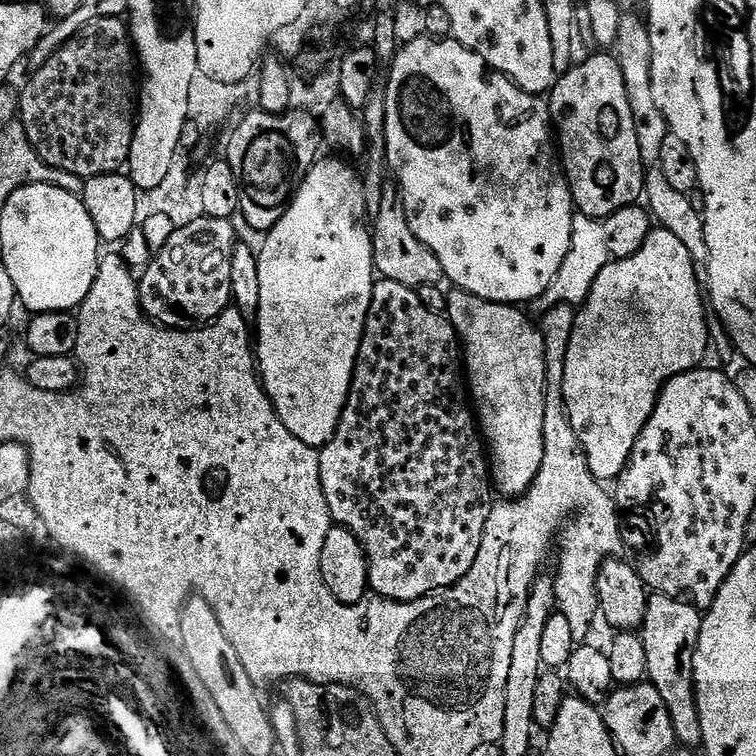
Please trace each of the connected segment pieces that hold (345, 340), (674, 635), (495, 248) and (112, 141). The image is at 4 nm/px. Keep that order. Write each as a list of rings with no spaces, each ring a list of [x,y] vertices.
[[[324,158],[317,159],[313,164],[311,170],[306,174],[306,178],[300,184],[300,188],[296,191],[295,196],[292,197],[292,203],[288,205],[286,214],[282,214],[282,218],[276,223],[271,230],[269,230],[263,237],[264,245],[259,245],[258,255],[260,261],[258,262],[258,287],[262,289],[262,302],[260,303],[260,309],[258,314],[254,318],[254,355],[258,361],[258,375],[264,385],[264,392],[270,398],[270,402],[274,406],[274,410],[278,414],[278,418],[282,418],[282,422],[286,426],[286,430],[290,430],[290,434],[294,434],[294,438],[298,438],[302,442],[306,442],[306,446],[315,448],[317,450],[324,447],[325,444],[330,442],[330,438],[335,434],[336,427],[340,421],[340,416],[344,413],[344,407],[348,401],[348,391],[352,385],[352,372],[356,369],[356,359],[358,358],[358,350],[360,349],[360,339],[364,333],[364,323],[368,317],[368,311],[370,310],[370,298],[372,297],[372,285],[376,283],[378,276],[376,270],[376,261],[374,259],[374,245],[372,233],[370,231],[370,221],[366,212],[366,203],[363,197],[363,182],[361,180],[361,173],[356,172],[347,164],[349,161],[344,158],[336,158],[340,160],[324,160]]]
[[[652,594],[648,597],[642,635],[646,646],[647,679],[662,694],[666,710],[674,722],[674,734],[681,745],[699,749],[702,741],[702,722],[696,701],[694,654],[704,621],[701,609],[684,598]]]
[[[420,34],[417,40],[406,43],[396,53],[390,64],[392,73],[387,73],[386,90],[386,146],[388,147],[387,167],[398,185],[401,203],[404,204],[410,230],[438,258],[447,283],[452,283],[459,291],[469,292],[483,300],[525,306],[536,300],[537,313],[549,312],[559,304],[579,306],[587,300],[598,274],[611,261],[607,249],[604,224],[592,216],[581,216],[572,202],[572,191],[564,166],[560,163],[558,144],[554,139],[552,114],[548,110],[548,100],[543,95],[522,90],[500,72],[490,71],[484,60],[474,51],[459,44],[455,38],[433,38]]]
[[[100,16],[94,22],[82,26],[82,30],[78,30],[78,34],[74,34],[74,38],[70,38],[70,42],[66,42],[44,63],[42,70],[32,72],[29,77],[28,85],[22,88],[20,92],[18,120],[19,123],[23,124],[34,150],[45,162],[58,170],[66,170],[66,174],[81,176],[85,181],[102,174],[119,172],[127,165],[130,158],[130,146],[132,145],[132,129],[138,115],[138,57],[132,43],[132,33],[121,17]]]

